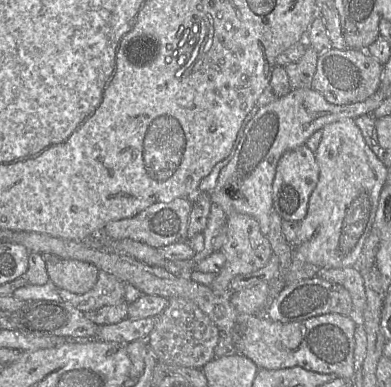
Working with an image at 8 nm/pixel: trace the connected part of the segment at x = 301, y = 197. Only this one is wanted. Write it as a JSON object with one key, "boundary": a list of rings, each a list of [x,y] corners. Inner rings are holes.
{"boundary":[[[306,144],[284,153],[278,161],[272,183],[273,210],[284,220],[301,221],[307,214],[310,195],[319,179],[319,167]]]}

